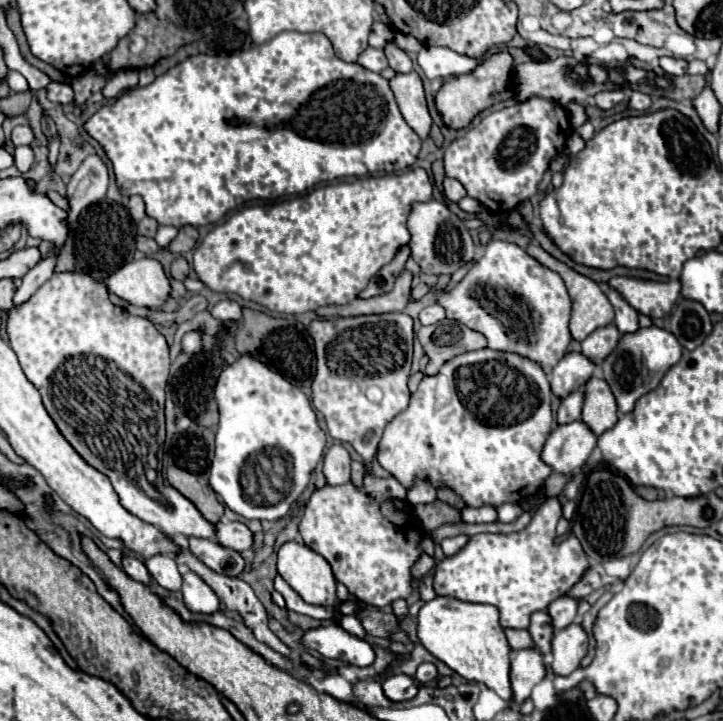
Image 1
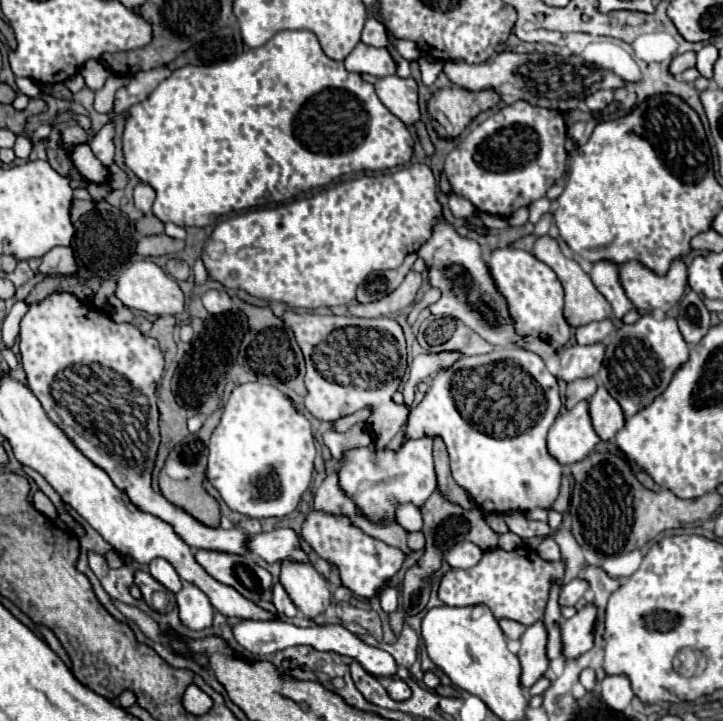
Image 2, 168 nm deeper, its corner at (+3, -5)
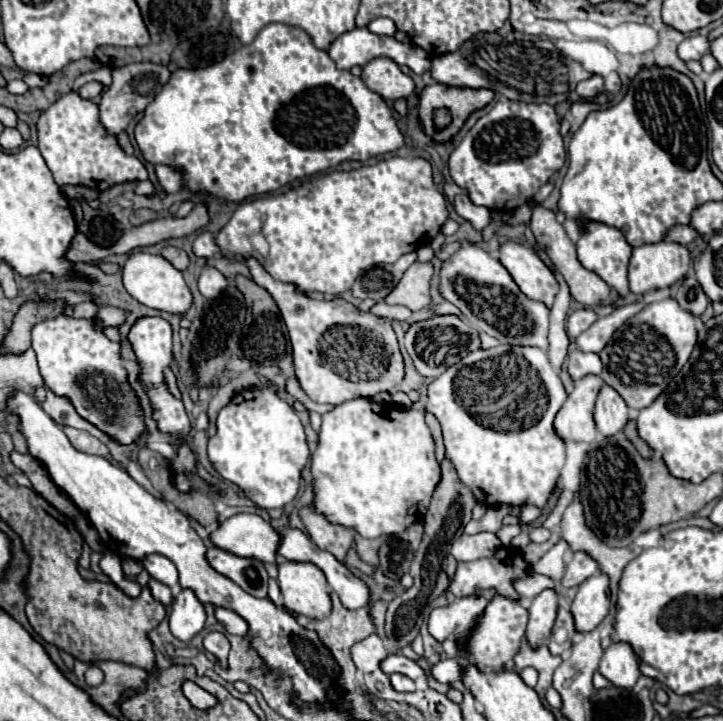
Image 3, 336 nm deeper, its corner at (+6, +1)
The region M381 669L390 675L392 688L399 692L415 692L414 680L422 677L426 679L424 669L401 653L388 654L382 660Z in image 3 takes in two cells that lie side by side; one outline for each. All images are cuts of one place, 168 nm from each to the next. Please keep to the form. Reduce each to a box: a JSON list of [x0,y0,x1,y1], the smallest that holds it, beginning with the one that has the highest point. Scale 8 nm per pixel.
[[381,653,426,680],[390,673,417,692]]

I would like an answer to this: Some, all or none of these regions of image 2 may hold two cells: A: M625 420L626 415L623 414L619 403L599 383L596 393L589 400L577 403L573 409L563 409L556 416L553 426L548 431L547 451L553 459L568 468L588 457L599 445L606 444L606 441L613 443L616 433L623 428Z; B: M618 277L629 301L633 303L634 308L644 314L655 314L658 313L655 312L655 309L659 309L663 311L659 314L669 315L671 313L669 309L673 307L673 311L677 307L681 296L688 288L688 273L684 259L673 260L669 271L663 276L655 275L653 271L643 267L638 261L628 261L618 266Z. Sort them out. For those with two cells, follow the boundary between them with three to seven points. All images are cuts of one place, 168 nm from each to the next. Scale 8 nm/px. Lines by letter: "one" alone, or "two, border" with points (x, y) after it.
A: two, border (588, 400), (587, 410), (590, 422), (601, 443)
B: one

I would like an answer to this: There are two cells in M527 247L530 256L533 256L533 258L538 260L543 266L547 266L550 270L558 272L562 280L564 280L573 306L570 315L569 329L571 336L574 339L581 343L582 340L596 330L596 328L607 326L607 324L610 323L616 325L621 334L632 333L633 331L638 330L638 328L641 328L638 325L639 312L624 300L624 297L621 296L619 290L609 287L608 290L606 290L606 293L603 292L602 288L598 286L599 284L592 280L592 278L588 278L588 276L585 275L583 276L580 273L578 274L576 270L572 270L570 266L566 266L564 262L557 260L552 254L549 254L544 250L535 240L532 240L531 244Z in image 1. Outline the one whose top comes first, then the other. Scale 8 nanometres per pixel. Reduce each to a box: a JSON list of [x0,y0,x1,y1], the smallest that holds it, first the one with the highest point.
[[527,240,615,343],[606,287,641,334]]

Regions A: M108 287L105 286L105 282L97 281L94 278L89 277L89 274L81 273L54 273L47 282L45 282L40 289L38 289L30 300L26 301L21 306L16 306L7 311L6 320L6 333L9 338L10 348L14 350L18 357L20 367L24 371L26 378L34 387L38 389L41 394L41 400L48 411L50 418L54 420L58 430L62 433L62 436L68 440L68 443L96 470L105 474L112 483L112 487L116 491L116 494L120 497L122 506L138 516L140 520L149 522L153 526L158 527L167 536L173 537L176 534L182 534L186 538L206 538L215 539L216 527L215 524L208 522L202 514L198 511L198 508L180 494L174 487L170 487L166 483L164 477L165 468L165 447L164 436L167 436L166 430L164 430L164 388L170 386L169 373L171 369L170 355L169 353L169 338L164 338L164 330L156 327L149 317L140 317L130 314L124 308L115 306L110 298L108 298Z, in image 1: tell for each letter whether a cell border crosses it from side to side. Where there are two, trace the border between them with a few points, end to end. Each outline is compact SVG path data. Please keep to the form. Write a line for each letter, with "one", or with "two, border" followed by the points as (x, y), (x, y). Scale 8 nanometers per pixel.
A: one

